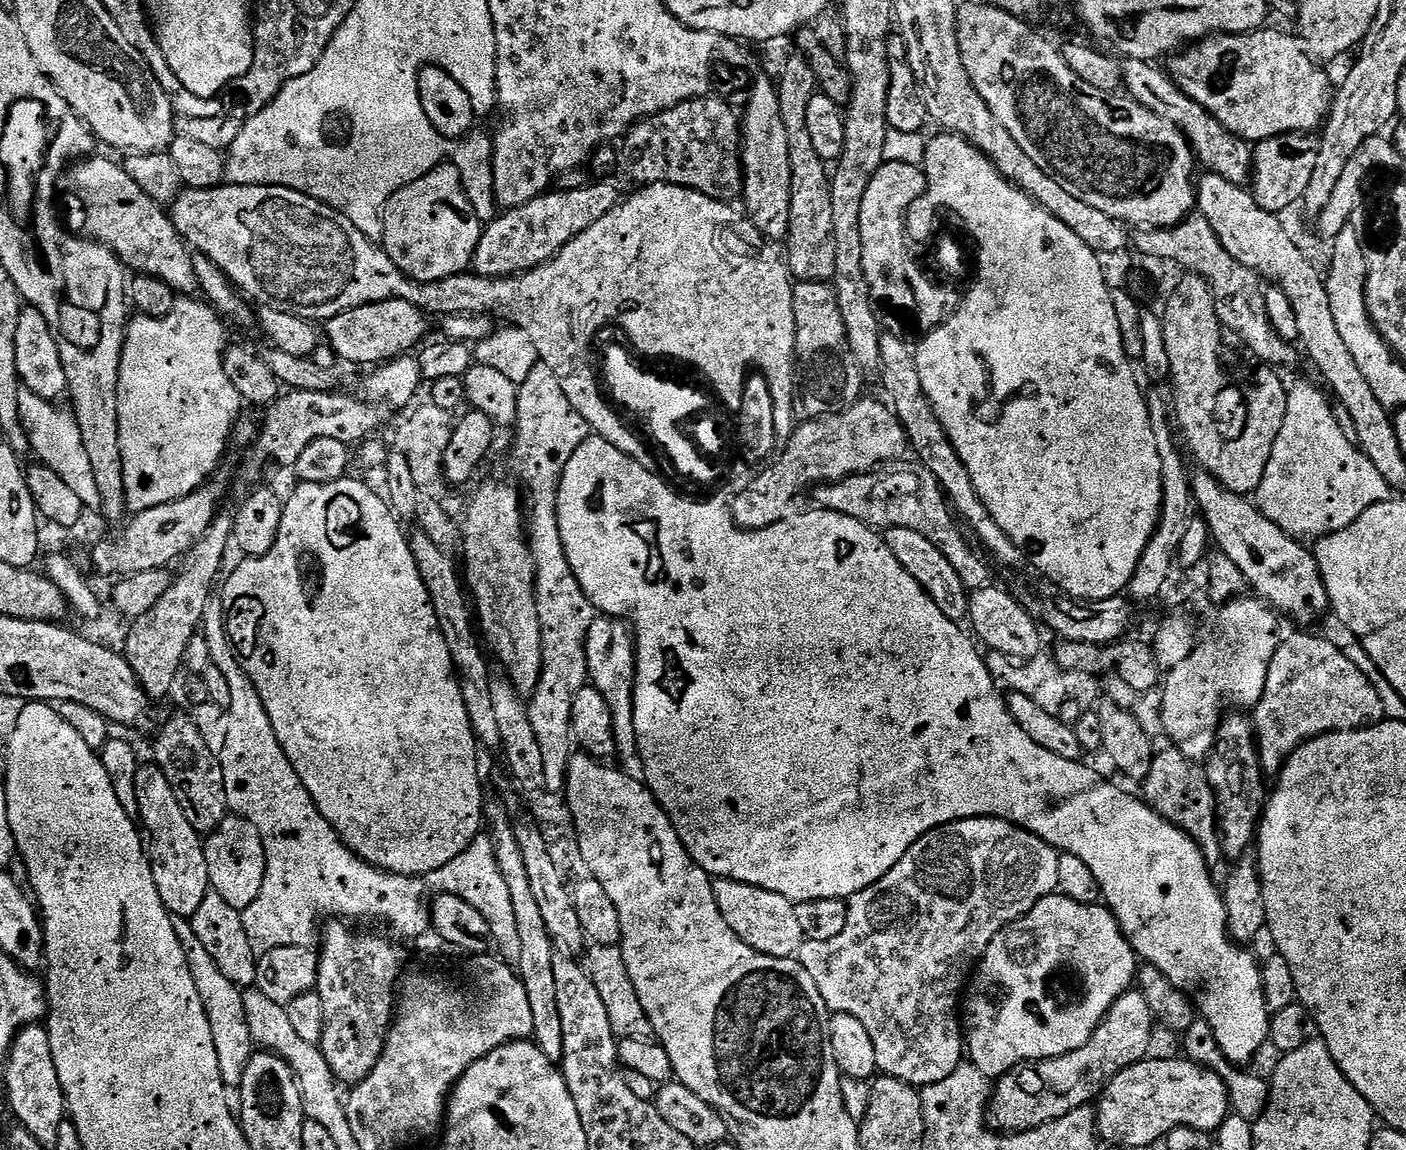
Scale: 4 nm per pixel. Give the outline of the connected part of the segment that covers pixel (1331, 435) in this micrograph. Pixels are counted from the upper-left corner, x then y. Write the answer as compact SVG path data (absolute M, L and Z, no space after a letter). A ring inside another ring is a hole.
M1300 384L1296 389L1287 393L1288 409L1285 411L1284 421L1277 432L1277 440L1273 444L1268 465L1265 468L1264 477L1260 487L1254 493L1255 503L1261 513L1264 513L1272 522L1290 533L1293 537L1304 538L1302 536L1316 536L1322 538L1330 531L1337 528L1345 528L1353 523L1368 509L1372 488L1380 492L1386 488L1383 479L1378 478L1376 468L1366 456L1360 460L1365 453L1356 449L1352 452L1356 444L1348 448L1354 442L1353 437L1344 433L1344 428L1340 425L1338 417L1332 413L1327 400L1316 388L1311 388L1308 384Z

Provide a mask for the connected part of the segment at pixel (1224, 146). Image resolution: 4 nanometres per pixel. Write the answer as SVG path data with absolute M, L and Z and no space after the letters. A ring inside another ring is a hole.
M1132 58L1127 63L1124 62L1122 67L1125 87L1128 86L1131 94L1138 100L1158 100L1168 108L1167 113L1185 133L1197 159L1203 165L1205 163L1212 170L1218 169L1219 175L1227 181L1240 182L1248 172L1250 174L1253 149L1236 139L1237 135L1221 124L1201 101L1195 100L1188 92L1182 92L1168 75L1140 58Z

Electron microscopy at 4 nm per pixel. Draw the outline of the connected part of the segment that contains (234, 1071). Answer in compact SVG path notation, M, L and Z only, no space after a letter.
M188 934L183 937L184 950L188 954L190 974L194 978L194 986L198 986L198 994L202 998L202 1006L206 1010L206 1018L210 1022L210 1034L214 1034L214 1050L218 1050L218 1066L229 1089L239 1089L244 1082L244 1072L248 1069L248 1060L254 1051L253 1032L248 1029L248 1015L244 1009L244 998L237 981L230 979L214 962L214 958L204 949L202 942Z

